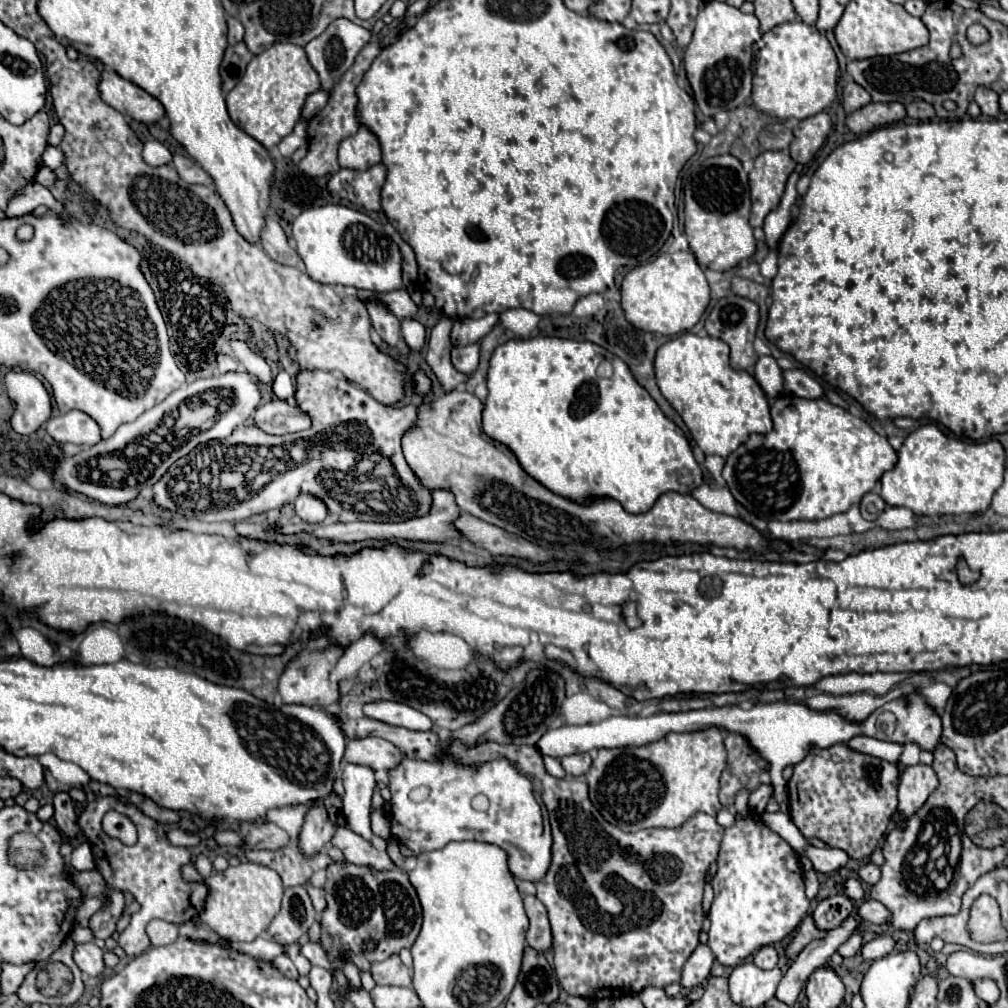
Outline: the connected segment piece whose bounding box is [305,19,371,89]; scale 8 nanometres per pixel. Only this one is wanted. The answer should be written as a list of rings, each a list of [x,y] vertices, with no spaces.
[[[335,19],[333,23],[329,23],[329,27],[317,37],[317,39],[311,39],[307,45],[305,45],[305,53],[309,57],[309,63],[313,65],[313,69],[317,71],[319,79],[321,79],[321,87],[323,89],[333,89],[333,85],[345,75],[345,71],[353,65],[357,53],[363,49],[365,43],[369,43],[371,39],[371,33],[361,27],[361,25],[355,25],[351,23],[349,19]]]

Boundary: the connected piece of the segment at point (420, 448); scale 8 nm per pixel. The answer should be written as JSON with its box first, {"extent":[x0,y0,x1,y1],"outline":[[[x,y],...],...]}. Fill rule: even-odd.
{"extent":[403,371,791,555],"outline":[[[417,371],[413,381],[415,391],[419,395],[427,393],[429,397],[419,405],[417,425],[403,437],[403,455],[409,467],[429,489],[451,489],[461,511],[497,525],[509,533],[515,533],[535,545],[557,553],[611,549],[611,541],[615,541],[615,547],[619,543],[629,545],[637,541],[653,541],[661,545],[697,543],[725,549],[731,547],[737,551],[751,549],[755,553],[765,553],[769,549],[779,555],[791,551],[789,543],[779,539],[765,539],[763,533],[753,525],[731,515],[709,511],[691,495],[663,493],[655,505],[641,515],[627,513],[611,497],[591,499],[587,503],[565,499],[527,475],[509,447],[483,433],[483,403],[475,395],[453,391],[449,395],[435,397],[431,395],[431,381],[423,371]]]}

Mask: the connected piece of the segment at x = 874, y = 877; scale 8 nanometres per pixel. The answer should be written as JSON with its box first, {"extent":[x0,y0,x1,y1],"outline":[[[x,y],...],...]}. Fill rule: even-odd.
{"extent":[857,863,881,885],"outline":[[[872,863],[862,865],[857,873],[860,879],[869,885],[875,884],[881,877],[880,868]]]}

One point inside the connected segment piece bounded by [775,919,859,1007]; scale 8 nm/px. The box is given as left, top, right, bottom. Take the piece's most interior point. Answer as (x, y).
(816, 953)

